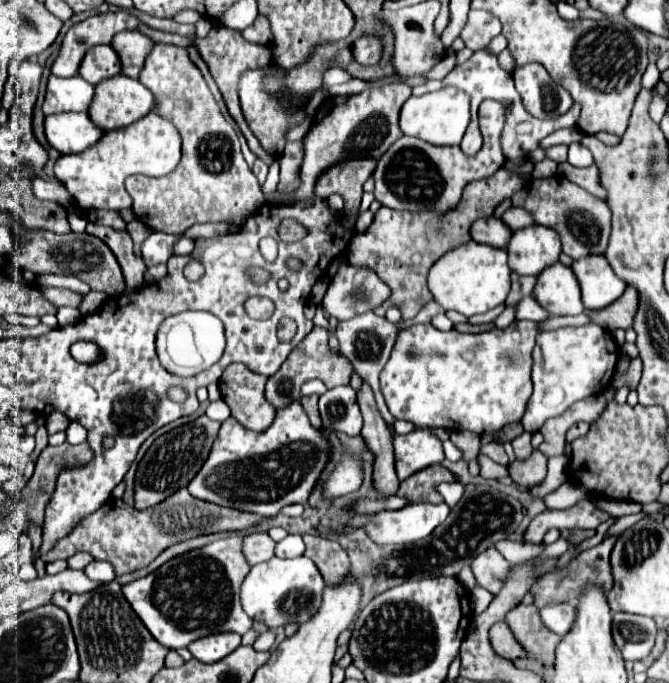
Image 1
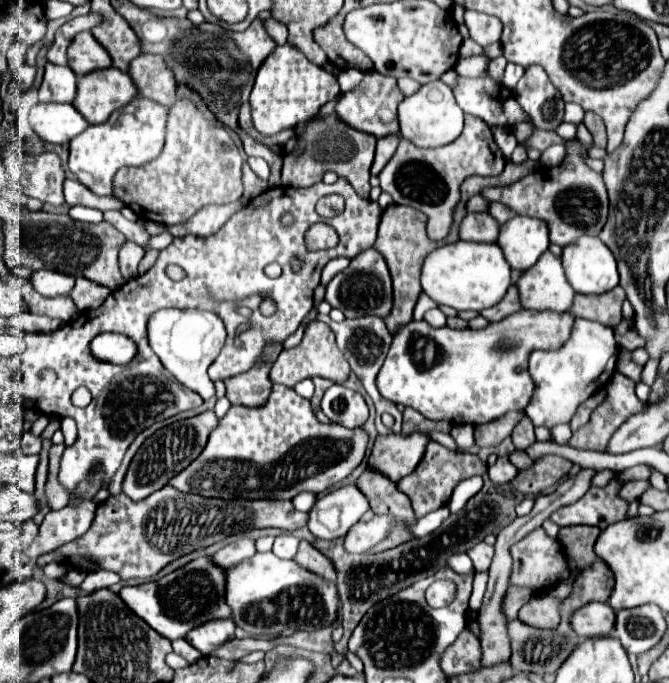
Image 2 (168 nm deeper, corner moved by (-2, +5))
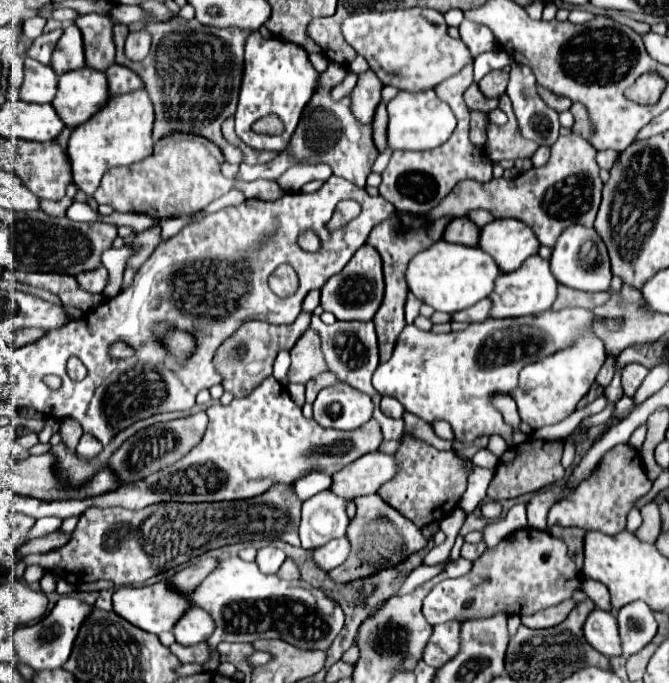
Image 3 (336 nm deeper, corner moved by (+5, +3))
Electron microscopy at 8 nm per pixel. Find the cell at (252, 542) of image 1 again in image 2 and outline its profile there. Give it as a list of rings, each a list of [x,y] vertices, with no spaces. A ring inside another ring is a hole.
[[[240,538],[240,540],[224,546],[222,550],[218,550],[212,556],[212,560],[218,566],[228,568],[228,566],[234,566],[234,564],[238,564],[238,562],[242,562],[242,560],[254,556],[254,554],[256,554],[256,540],[252,540],[252,538]]]

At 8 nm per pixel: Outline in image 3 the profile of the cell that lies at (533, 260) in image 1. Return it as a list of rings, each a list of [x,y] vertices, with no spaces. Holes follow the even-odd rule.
[[[511,218],[489,222],[479,234],[479,248],[491,254],[501,272],[513,272],[523,260],[537,254],[539,240],[533,230]]]

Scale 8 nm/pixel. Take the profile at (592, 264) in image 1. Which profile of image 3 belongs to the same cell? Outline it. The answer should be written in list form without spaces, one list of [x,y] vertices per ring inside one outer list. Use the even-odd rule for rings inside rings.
[[[567,226],[567,230],[563,230],[563,234],[557,238],[557,242],[553,246],[549,264],[551,264],[551,272],[553,272],[555,280],[569,288],[585,290],[585,292],[603,292],[603,290],[609,290],[609,286],[611,286],[611,266],[609,266],[607,248],[605,248],[603,240],[599,238],[599,234],[589,226]]]

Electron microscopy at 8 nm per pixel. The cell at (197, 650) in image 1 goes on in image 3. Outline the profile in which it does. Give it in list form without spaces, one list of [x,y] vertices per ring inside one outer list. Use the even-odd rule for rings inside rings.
[[[191,606],[191,610],[187,610],[187,614],[183,614],[183,618],[175,624],[173,634],[179,644],[191,646],[205,642],[213,634],[213,630],[215,630],[213,618],[205,610]]]

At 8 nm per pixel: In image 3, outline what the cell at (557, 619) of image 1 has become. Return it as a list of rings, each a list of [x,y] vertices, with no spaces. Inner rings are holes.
[[[595,608],[585,626],[583,626],[583,634],[587,638],[587,642],[599,650],[601,654],[605,654],[607,658],[613,658],[613,656],[621,656],[621,646],[619,646],[619,632],[617,632],[617,620],[601,610],[601,608]]]

